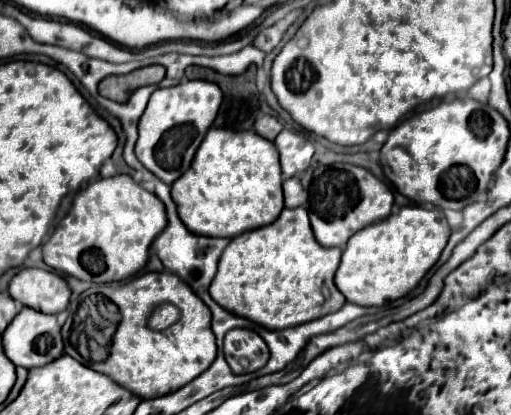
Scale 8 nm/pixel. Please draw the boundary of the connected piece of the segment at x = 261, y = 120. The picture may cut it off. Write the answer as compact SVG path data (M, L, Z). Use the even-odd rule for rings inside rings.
M262 114L262 116L258 116L256 122L254 122L254 130L256 130L262 138L266 138L266 140L274 140L274 138L278 136L278 132L282 130L282 124L280 124L274 116Z

